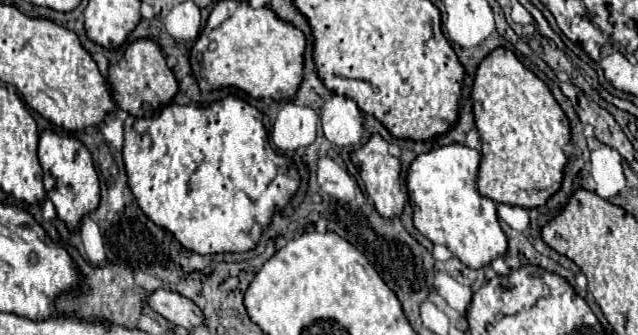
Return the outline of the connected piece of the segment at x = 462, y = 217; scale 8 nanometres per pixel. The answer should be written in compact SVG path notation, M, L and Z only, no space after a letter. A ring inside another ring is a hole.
M448 144L420 154L408 170L408 196L414 208L414 226L434 244L444 244L468 268L484 268L494 258L506 256L506 234L498 224L496 202L478 192L476 178L480 152L464 144Z

